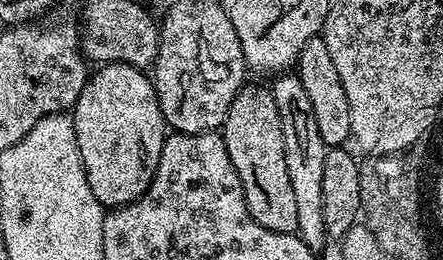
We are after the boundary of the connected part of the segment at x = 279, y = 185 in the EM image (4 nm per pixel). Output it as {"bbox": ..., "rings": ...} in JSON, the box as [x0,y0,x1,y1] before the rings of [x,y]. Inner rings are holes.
{"bbox":[221,83,298,233],"rings":[[[244,83],[229,106],[221,135],[229,150],[229,158],[237,170],[237,178],[241,178],[249,214],[253,214],[253,218],[257,222],[261,222],[261,226],[274,232],[298,233],[297,206],[293,195],[293,185],[289,182],[289,170],[285,166],[285,134],[281,130],[281,114],[277,110],[277,102],[273,102],[270,87],[263,85],[262,88],[259,84]]]}

